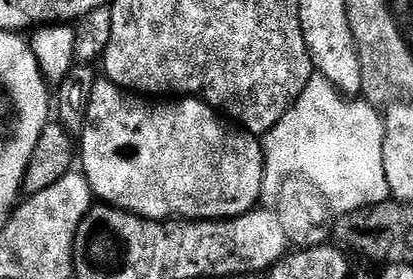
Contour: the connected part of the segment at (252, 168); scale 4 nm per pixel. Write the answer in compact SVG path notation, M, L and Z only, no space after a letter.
M98 78L95 90L91 90L91 106L87 106L87 122L85 129L79 134L79 164L83 174L93 188L93 195L98 201L122 208L124 212L134 212L136 216L144 216L146 220L167 220L184 218L187 220L227 220L231 216L241 216L258 207L262 199L261 187L265 173L265 153L258 137L244 131L228 132L226 121L222 119L216 108L196 98L146 98L140 94L125 91L118 84L112 84L108 78Z

